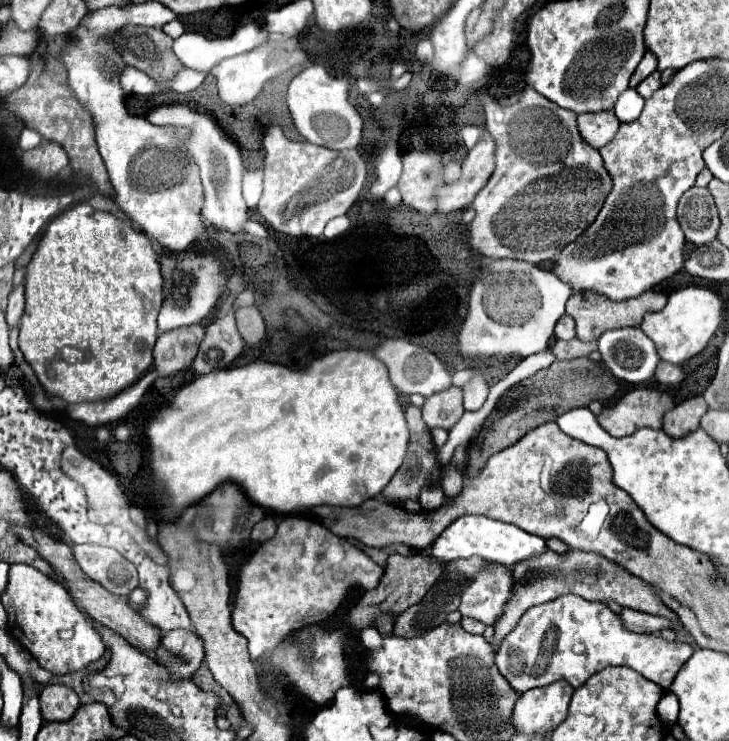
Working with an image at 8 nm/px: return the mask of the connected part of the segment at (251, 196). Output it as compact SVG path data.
M261 170L247 172L245 178L243 178L243 198L245 198L249 208L255 208L259 204L261 192L263 192L263 174L261 174Z

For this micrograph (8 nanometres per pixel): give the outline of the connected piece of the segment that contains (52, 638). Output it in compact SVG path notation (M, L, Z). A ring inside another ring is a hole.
M13 564L9 568L9 586L5 588L5 594L1 594L1 602L9 614L9 634L17 636L17 640L31 652L41 668L49 670L53 676L83 670L87 664L103 656L103 640L87 616L77 608L71 594L63 588L63 584L45 576L37 568L29 564ZM61 632L73 634L63 638Z

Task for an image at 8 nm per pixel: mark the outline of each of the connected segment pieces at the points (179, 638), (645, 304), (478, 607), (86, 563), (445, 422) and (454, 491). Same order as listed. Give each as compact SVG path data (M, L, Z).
M173 630L161 640L161 648L173 656L155 656L155 660L169 668L173 678L189 680L203 662L205 646L193 630Z
M647 290L637 298L631 300L621 300L621 302L613 302L605 296L599 296L595 292L585 292L585 294L577 294L571 296L567 302L567 314L575 320L577 324L577 338L581 342L595 342L603 332L607 330L615 330L615 328L627 328L627 326L639 326L643 316L649 312L659 312L667 302L667 296L661 292L653 292Z
M491 562L489 568L483 570L463 592L459 612L491 626L511 598L511 584L511 570L503 564Z
M81 544L73 546L73 554L81 570L91 580L117 596L129 596L129 592L139 586L135 566L113 548Z
M455 386L429 396L423 404L423 420L429 428L451 430L461 420L463 412L463 392Z
M445 466L443 478L441 478L441 488L443 488L443 492L445 492L447 498L453 498L453 496L461 494L461 490L463 490L463 480L461 480L459 472L453 470L453 466Z

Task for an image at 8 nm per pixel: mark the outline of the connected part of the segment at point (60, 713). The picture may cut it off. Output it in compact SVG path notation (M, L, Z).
M63 684L45 686L39 692L39 698L41 698L41 714L43 714L43 720L47 722L51 720L65 722L75 714L79 706L79 698L73 692L73 688L67 688Z

